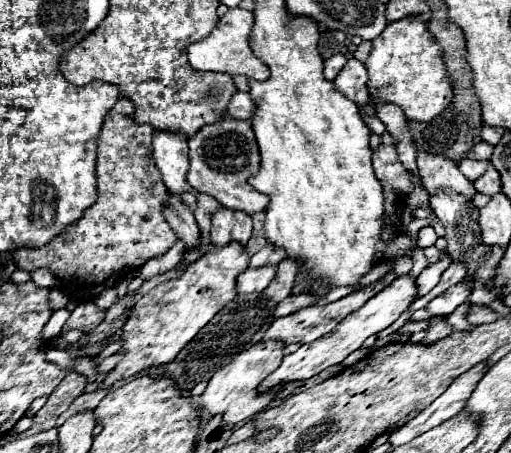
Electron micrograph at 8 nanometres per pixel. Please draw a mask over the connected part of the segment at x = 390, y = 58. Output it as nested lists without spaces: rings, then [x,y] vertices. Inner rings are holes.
[[[419,16],[389,22],[387,28],[375,38],[373,50],[365,60],[365,68],[369,72],[369,96],[377,102],[399,106],[409,122],[431,122],[453,100],[441,50]]]

